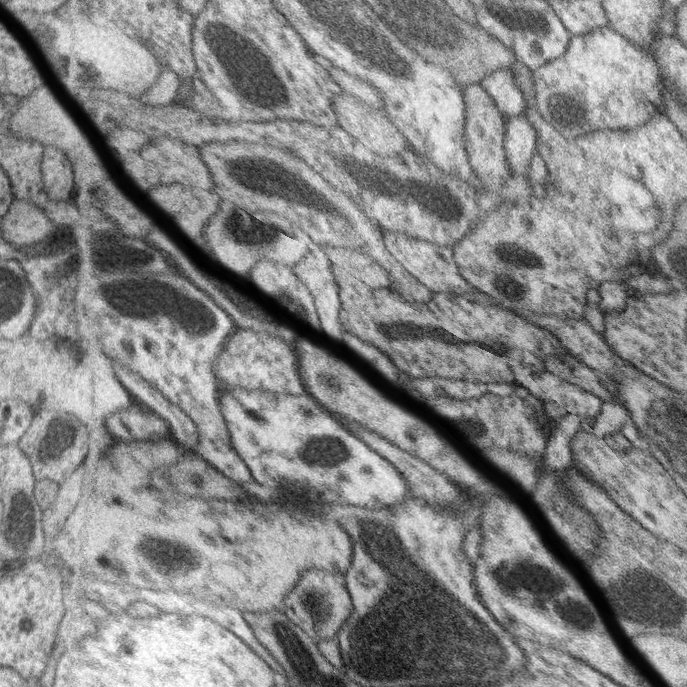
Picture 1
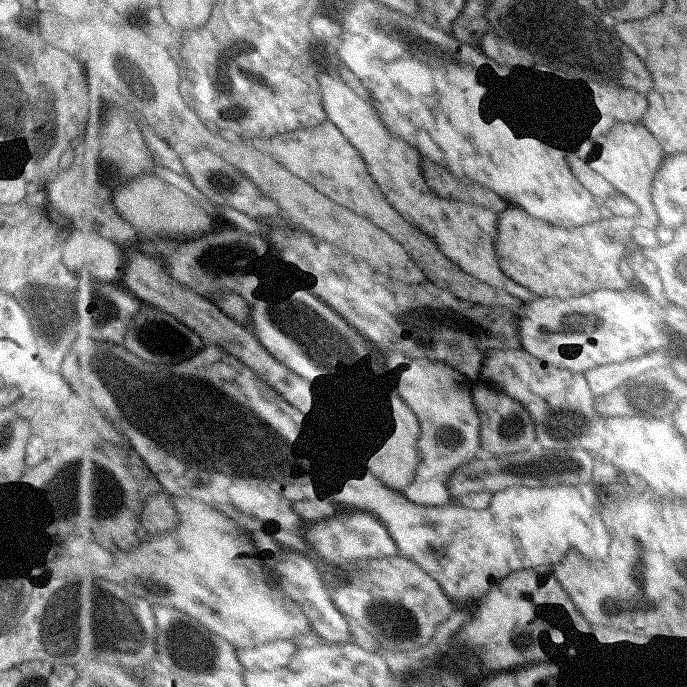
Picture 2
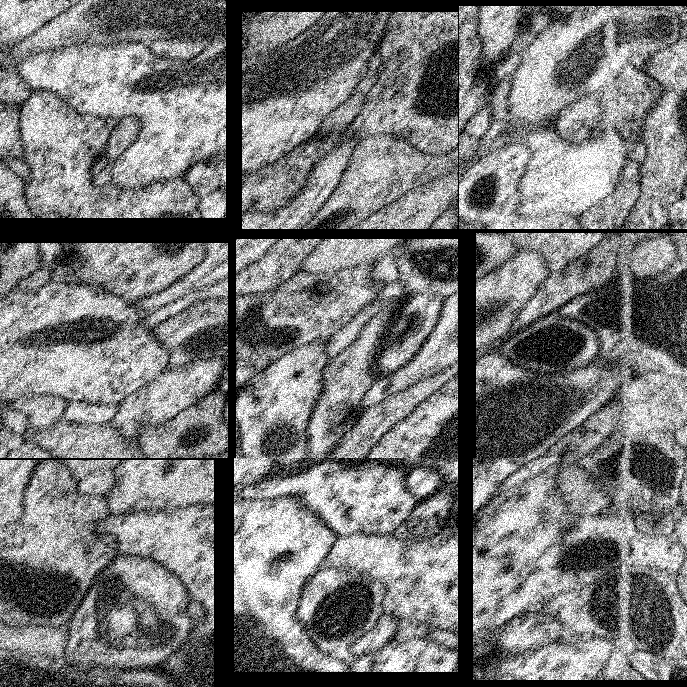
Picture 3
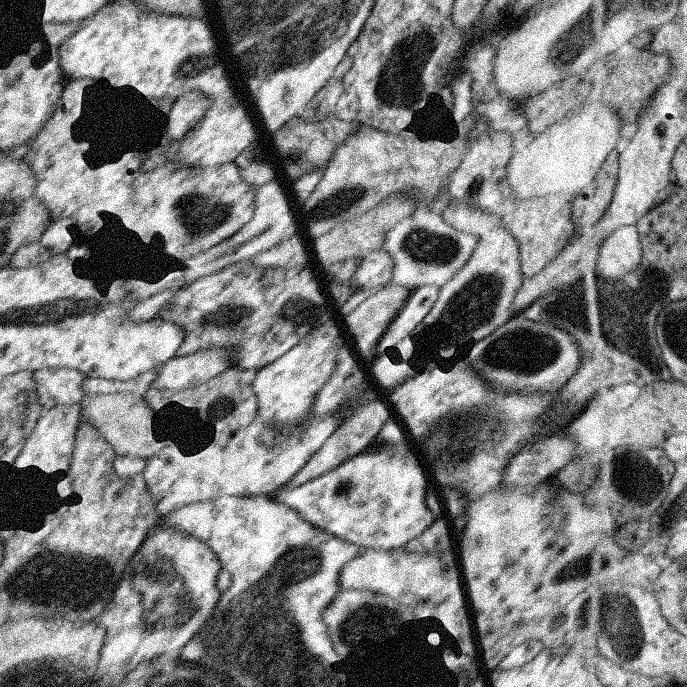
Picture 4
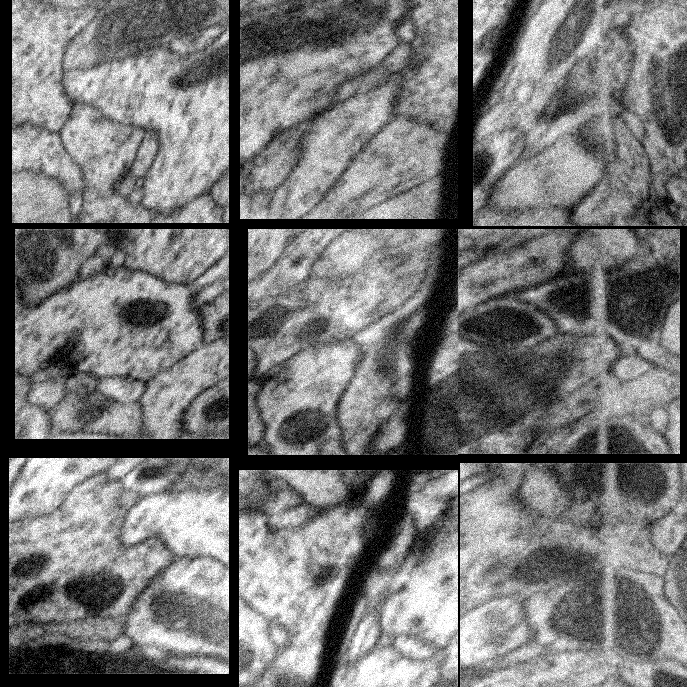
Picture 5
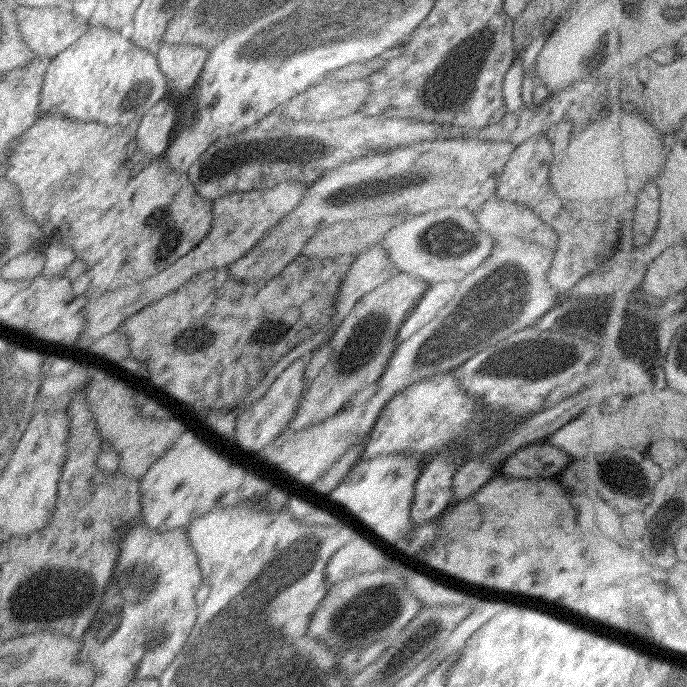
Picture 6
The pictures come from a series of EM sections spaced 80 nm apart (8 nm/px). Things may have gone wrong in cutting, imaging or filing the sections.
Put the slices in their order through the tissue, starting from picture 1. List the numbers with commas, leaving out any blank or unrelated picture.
1, 6, 4, 3, 5, 2

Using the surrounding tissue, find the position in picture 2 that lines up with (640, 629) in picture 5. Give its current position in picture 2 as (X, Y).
(55, 633)

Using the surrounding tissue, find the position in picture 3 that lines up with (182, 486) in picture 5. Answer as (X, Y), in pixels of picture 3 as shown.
(133, 499)

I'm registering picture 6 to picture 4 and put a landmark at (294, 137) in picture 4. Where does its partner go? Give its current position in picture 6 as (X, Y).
(279, 134)

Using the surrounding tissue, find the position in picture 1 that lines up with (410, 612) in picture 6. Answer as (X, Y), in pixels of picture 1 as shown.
(296, 612)

